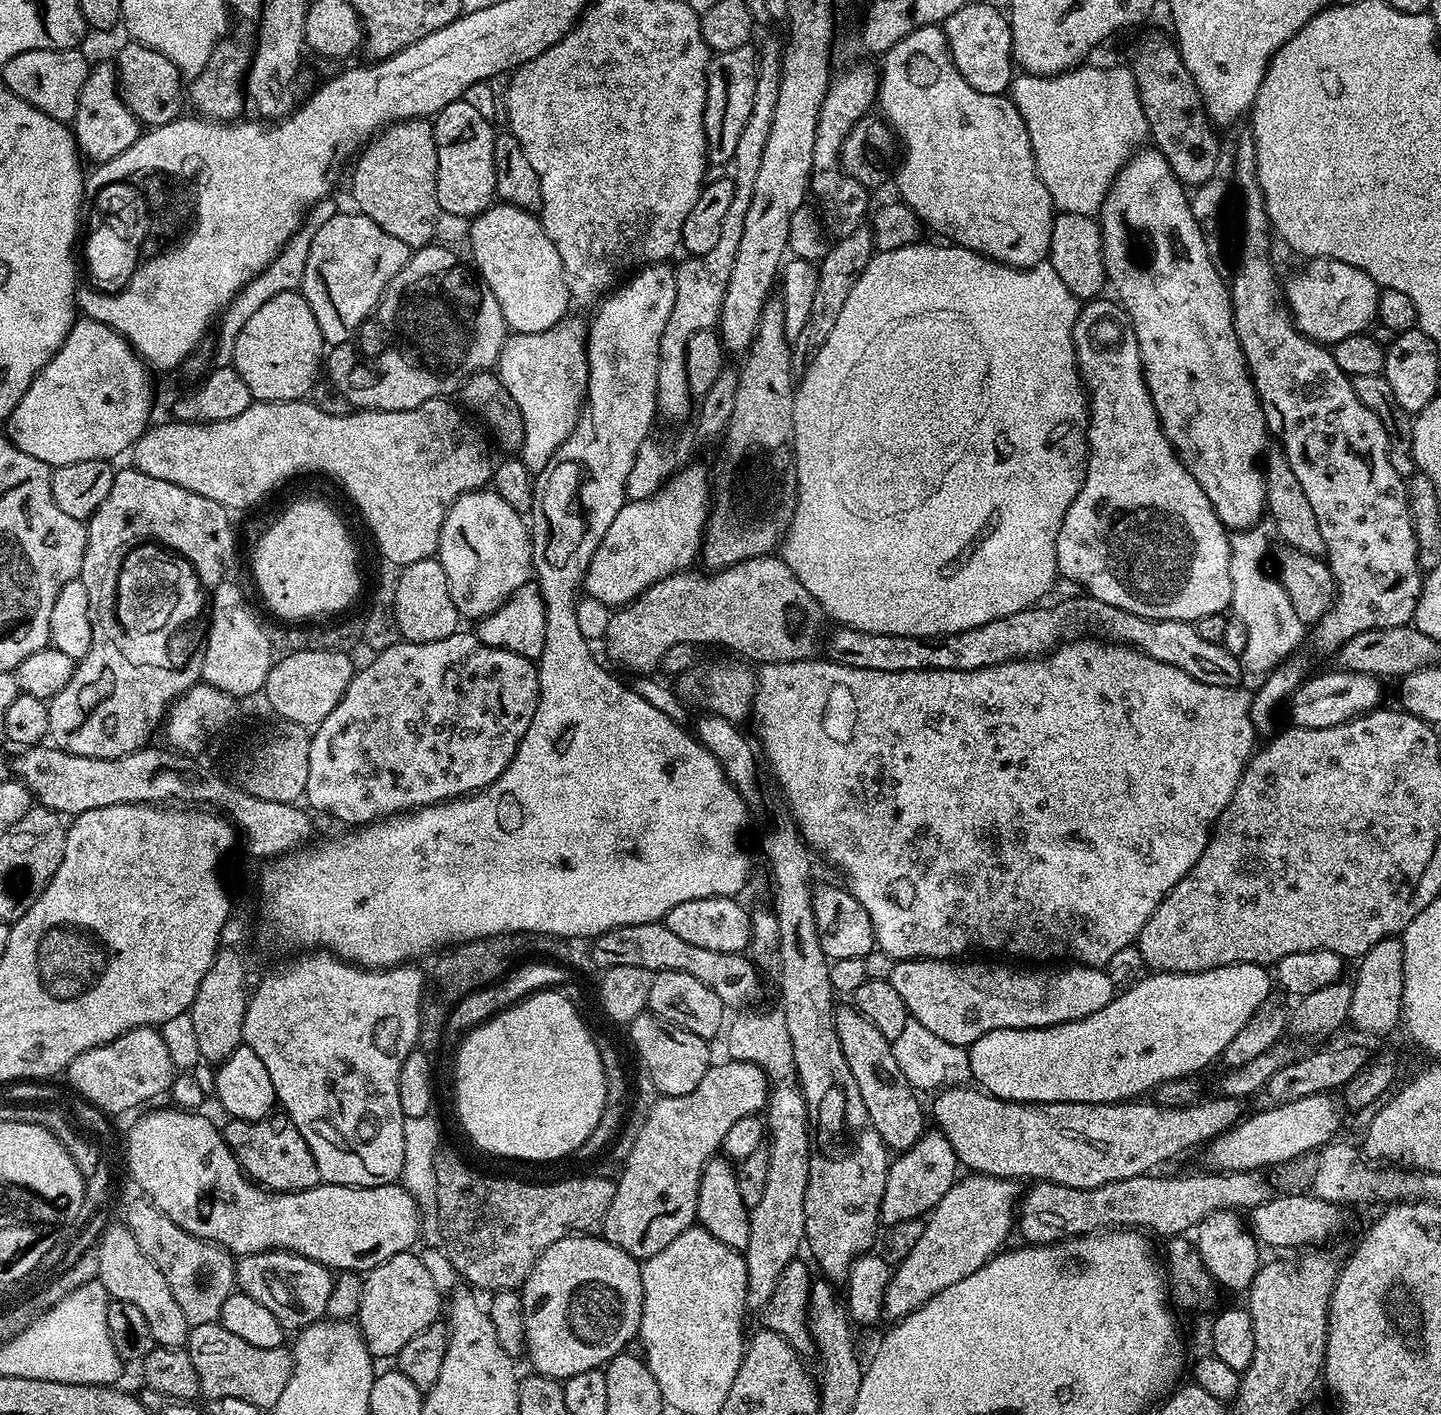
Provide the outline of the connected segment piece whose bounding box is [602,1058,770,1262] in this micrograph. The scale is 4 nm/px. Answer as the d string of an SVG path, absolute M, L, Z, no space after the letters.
M728 1058L725 1061L725 1064L713 1063L702 1075L697 1088L688 1094L656 1098L632 1140L628 1161L620 1172L620 1180L615 1181L616 1193L602 1225L602 1236L614 1246L626 1250L626 1254L636 1260L643 1262L666 1250L666 1246L670 1246L678 1234L697 1223L696 1207L702 1170L721 1151L730 1126L734 1126L738 1118L759 1113L765 1107L770 1085L764 1071L744 1060Z

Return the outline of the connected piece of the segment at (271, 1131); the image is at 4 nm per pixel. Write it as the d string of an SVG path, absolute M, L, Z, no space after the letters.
M269 1114L263 1120L237 1120L229 1119L228 1125L223 1125L224 1140L230 1146L232 1153L236 1155L236 1161L244 1170L244 1175L250 1180L256 1181L261 1188L267 1188L270 1192L301 1192L307 1188L313 1188L321 1183L320 1171L314 1162L314 1154L310 1146L306 1146L306 1138L294 1126L294 1122L286 1114Z

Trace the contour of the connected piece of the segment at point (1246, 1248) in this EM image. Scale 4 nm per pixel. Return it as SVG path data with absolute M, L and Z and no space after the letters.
M1227 1210L1211 1212L1201 1224L1194 1229L1194 1243L1201 1262L1207 1266L1209 1273L1221 1289L1229 1288L1232 1292L1247 1293L1254 1278L1262 1267L1260 1260L1261 1245L1252 1235L1249 1225L1239 1211Z

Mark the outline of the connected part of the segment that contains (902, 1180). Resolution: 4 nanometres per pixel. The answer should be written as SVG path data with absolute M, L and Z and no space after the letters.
M925 1130L918 1142L914 1142L914 1146L899 1153L888 1165L886 1194L882 1194L880 1207L881 1221L890 1225L927 1217L956 1183L956 1168L958 1161L954 1146L950 1146L950 1142L939 1130Z

